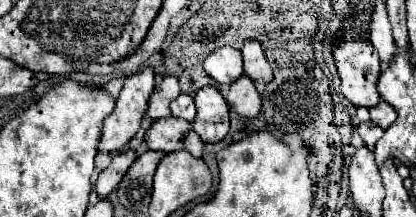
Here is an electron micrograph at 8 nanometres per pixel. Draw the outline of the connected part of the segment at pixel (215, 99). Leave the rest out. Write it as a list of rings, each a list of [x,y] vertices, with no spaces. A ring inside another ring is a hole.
[[[205,86],[195,94],[195,106],[197,114],[191,124],[197,136],[203,142],[223,140],[229,132],[229,106],[223,94],[213,86]]]

